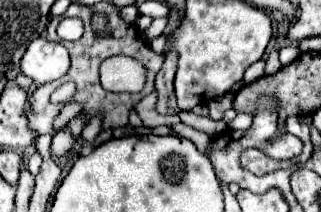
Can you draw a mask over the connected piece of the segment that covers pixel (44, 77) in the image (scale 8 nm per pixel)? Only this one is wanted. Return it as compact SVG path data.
M36 38L22 56L20 68L22 74L32 78L36 84L48 84L68 72L70 56L62 44L50 42L46 38Z

